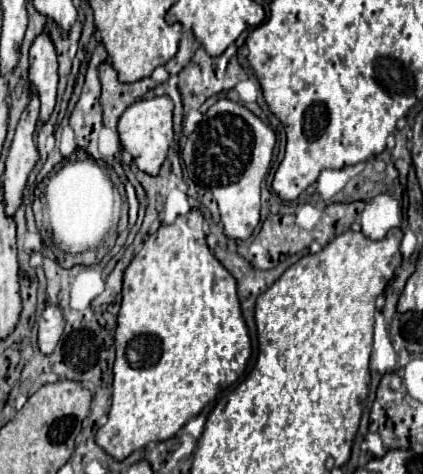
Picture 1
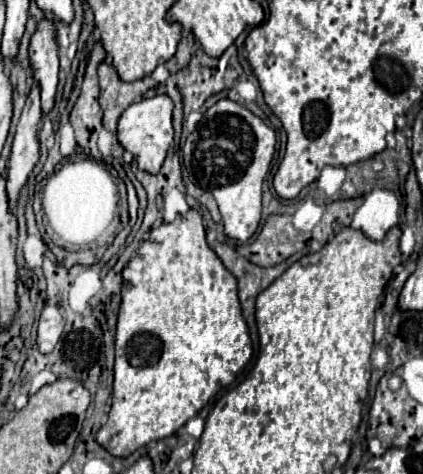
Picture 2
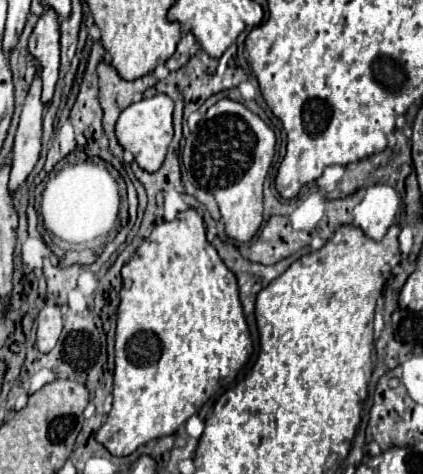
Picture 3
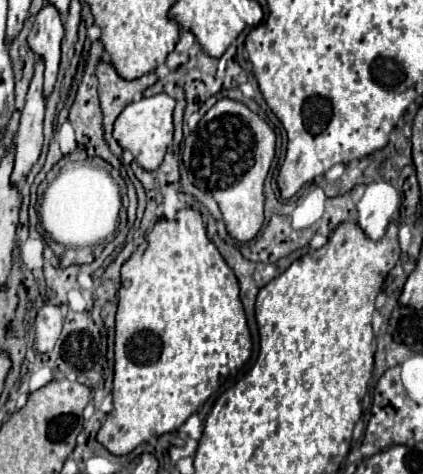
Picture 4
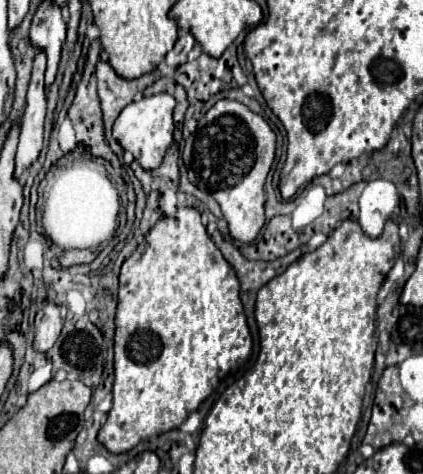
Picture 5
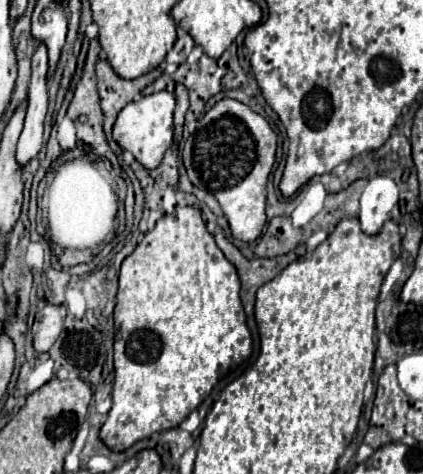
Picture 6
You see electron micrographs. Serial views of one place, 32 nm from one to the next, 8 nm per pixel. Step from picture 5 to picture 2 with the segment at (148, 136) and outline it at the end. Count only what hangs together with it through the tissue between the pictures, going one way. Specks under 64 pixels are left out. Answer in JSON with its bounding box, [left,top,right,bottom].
[118,94,174,174]

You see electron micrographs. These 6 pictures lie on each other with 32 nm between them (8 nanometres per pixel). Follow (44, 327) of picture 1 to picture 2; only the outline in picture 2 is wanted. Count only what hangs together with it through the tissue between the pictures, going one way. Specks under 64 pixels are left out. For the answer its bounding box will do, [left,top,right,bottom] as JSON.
[38,306,64,354]

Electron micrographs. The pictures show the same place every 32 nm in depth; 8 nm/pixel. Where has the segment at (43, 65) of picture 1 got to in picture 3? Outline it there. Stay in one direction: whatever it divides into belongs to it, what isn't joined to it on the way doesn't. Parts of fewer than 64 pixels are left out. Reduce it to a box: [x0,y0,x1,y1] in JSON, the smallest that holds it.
[28,8,60,104]

